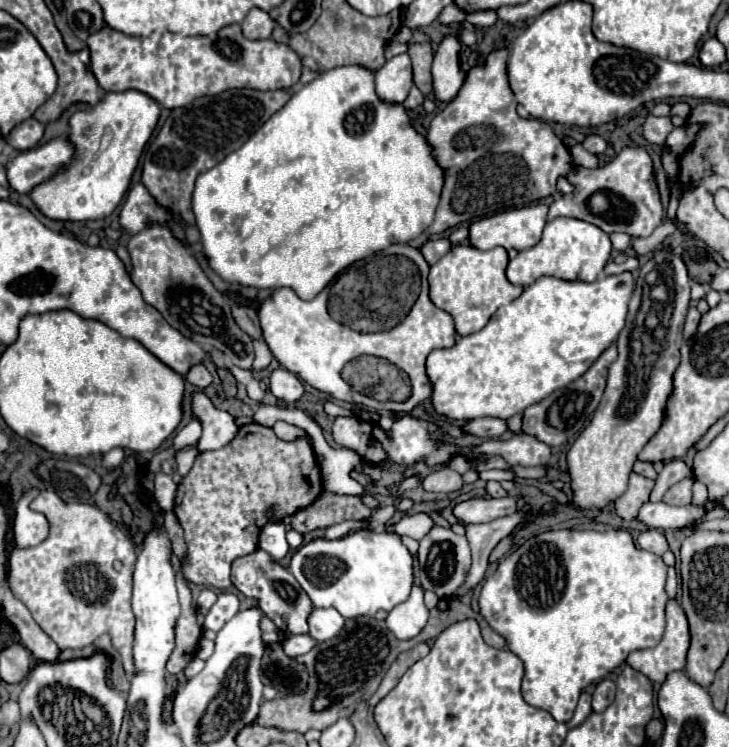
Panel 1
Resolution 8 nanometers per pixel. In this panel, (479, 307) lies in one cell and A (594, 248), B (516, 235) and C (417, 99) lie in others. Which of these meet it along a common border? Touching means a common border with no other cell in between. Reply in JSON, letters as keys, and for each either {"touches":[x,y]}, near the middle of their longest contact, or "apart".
{"A":{"touches":[508,278]},"B":{"touches":[488,249]},"C":"apart"}

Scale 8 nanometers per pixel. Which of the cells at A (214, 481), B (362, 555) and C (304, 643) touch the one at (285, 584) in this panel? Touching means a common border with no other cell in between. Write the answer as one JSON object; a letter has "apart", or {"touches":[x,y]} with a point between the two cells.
{"A":{"touches":[235,559]},"B":{"touches":[300,586]},"C":{"touches":[295,634]}}

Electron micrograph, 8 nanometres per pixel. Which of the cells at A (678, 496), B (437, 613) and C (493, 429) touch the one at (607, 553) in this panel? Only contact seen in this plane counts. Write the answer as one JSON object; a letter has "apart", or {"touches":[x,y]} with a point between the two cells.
{"A":"apart","B":{"touches":[492,627]},"C":"apart"}

